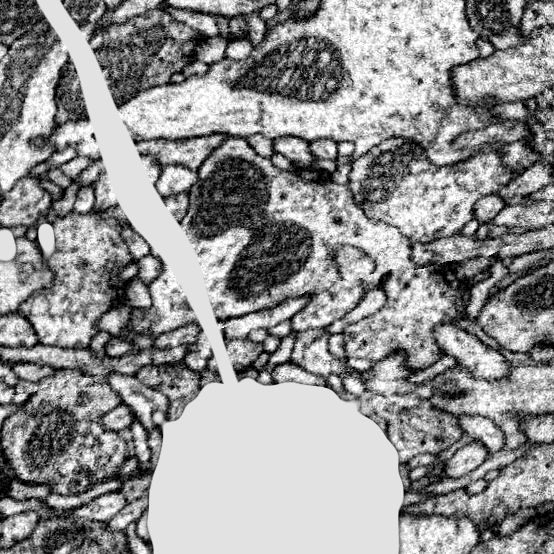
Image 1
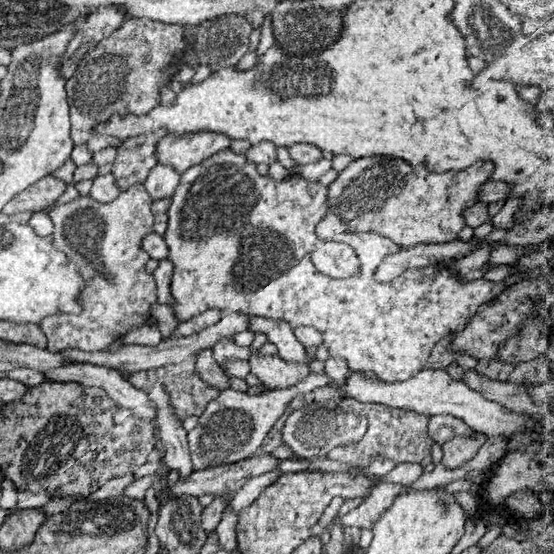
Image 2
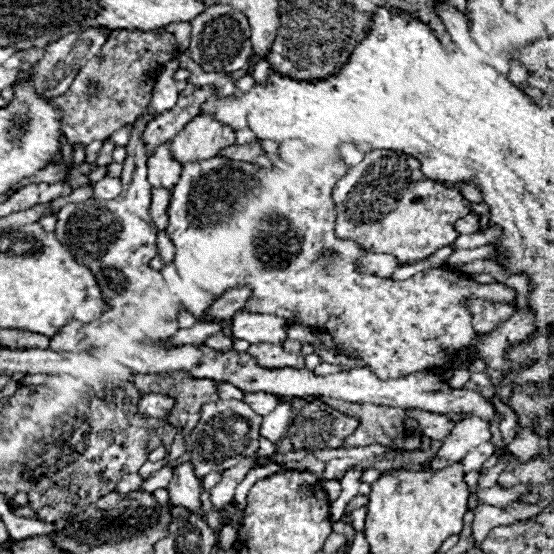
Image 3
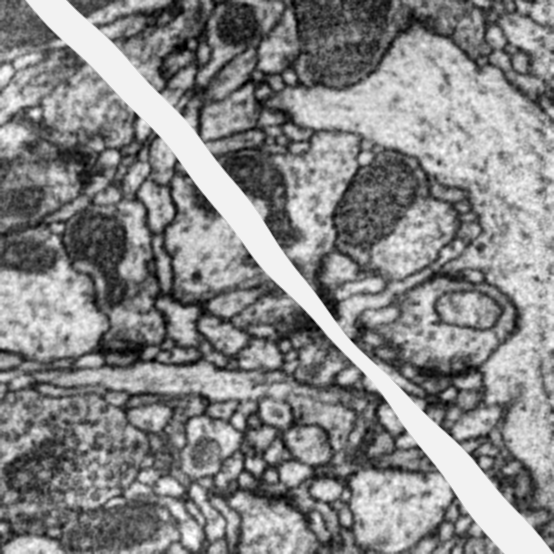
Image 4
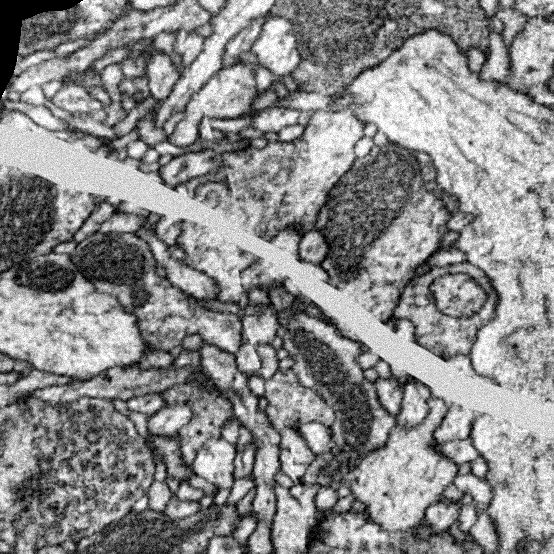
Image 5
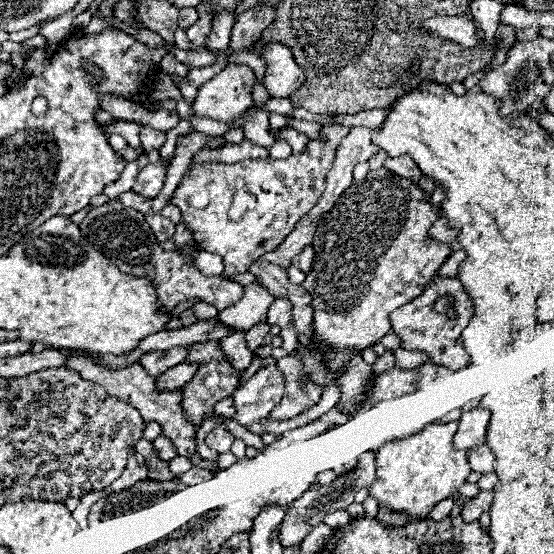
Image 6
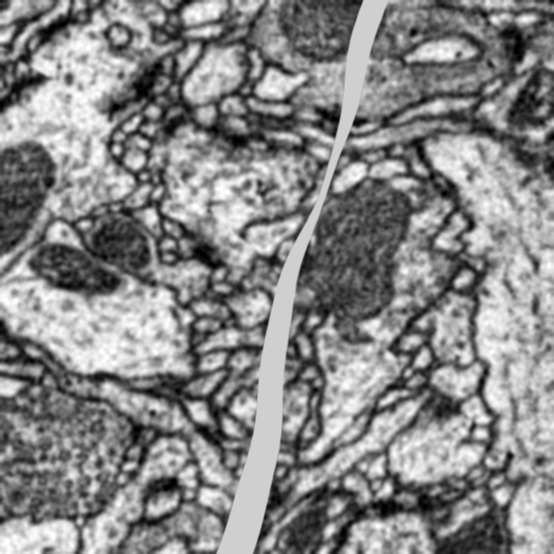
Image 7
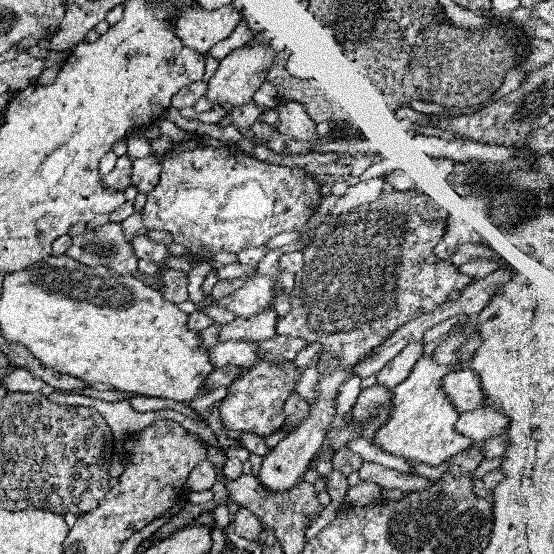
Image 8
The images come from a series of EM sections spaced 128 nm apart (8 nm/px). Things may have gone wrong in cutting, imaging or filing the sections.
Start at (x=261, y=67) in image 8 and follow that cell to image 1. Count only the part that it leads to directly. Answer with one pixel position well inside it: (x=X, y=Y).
(x=189, y=152)

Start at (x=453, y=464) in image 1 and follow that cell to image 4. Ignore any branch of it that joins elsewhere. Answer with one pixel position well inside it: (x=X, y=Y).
(x=477, y=424)

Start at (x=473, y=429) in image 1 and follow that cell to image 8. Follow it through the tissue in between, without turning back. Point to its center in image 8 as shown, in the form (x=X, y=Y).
(x=395, y=372)

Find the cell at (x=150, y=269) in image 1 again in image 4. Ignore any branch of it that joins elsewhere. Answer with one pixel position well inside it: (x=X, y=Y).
(x=182, y=319)

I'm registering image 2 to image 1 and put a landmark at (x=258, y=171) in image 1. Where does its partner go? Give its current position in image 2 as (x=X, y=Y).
(x=244, y=182)

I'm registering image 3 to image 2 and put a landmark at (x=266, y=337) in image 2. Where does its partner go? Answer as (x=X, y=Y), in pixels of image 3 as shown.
(x=265, y=339)

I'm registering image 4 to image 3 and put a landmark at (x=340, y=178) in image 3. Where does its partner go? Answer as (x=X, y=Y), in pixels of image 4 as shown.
(x=343, y=176)

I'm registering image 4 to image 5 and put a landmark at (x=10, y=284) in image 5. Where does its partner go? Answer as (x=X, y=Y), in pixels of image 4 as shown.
(x=1, y=270)

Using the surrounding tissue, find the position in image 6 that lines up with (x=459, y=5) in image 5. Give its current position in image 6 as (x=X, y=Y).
(x=451, y=13)

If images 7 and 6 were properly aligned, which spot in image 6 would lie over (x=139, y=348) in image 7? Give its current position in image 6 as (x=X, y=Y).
(x=132, y=331)

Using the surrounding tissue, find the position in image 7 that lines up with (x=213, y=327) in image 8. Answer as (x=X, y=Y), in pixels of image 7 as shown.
(x=224, y=325)

